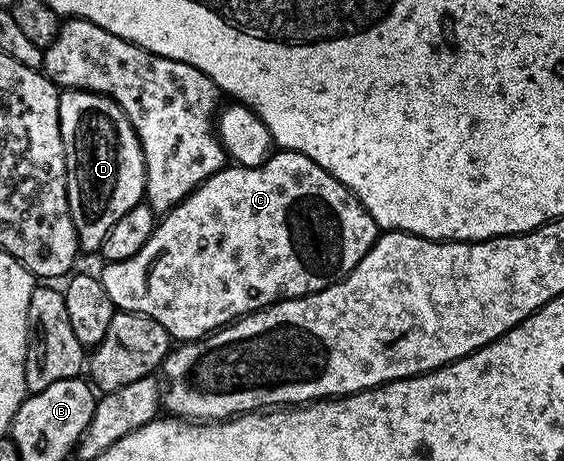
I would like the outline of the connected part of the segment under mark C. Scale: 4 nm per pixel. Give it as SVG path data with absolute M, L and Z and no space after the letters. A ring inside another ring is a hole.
M279 150L268 156L267 161L261 166L252 168L224 166L220 172L213 173L204 184L194 188L180 204L176 204L156 223L149 242L145 242L145 246L141 246L141 250L137 250L133 258L125 258L121 262L104 263L103 272L98 273L98 278L105 286L105 294L109 294L109 298L115 303L118 311L145 314L153 318L153 322L161 322L161 326L165 326L165 330L171 335L172 341L190 342L202 340L204 336L210 336L212 332L226 328L227 325L242 320L244 316L250 316L253 312L259 312L270 304L277 304L280 300L308 296L333 286L338 280L344 280L355 269L357 262L365 258L365 254L375 245L375 239L380 234L379 225L367 213L363 203L334 174L317 166L317 162L313 162L305 154Z

